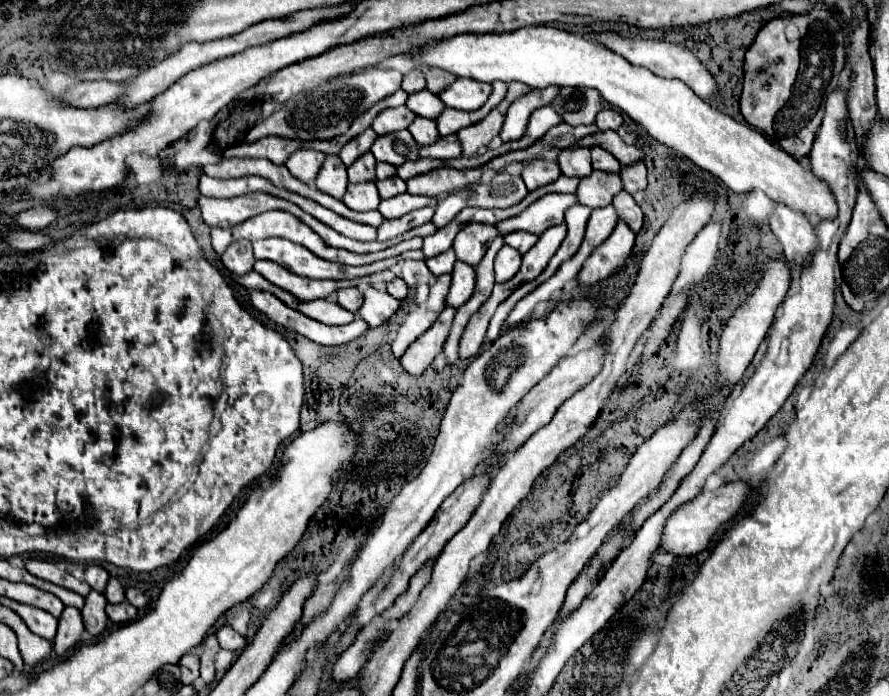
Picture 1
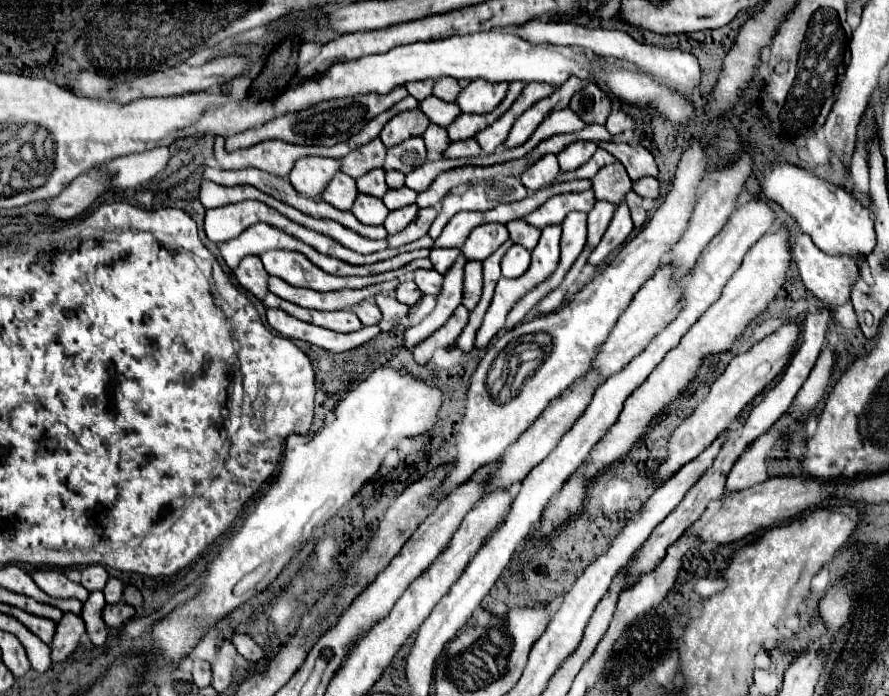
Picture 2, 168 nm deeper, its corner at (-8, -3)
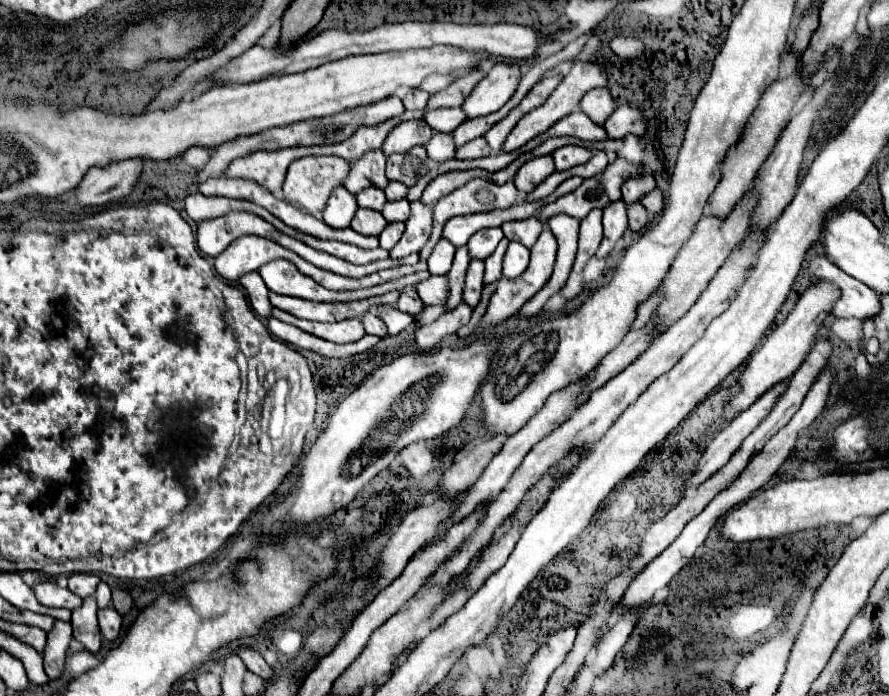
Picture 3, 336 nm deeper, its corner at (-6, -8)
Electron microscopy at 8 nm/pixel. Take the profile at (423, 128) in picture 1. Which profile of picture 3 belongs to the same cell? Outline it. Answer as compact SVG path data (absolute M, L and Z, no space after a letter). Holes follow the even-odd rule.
M436 132L432 136L432 140L426 144L426 150L428 150L428 158L436 160L436 162L446 162L446 160L454 158L456 146L454 146L454 140L452 140L452 134Z

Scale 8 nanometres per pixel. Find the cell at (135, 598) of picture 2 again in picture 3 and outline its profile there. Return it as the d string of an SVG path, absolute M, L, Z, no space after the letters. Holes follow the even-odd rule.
M114 590L112 592L112 602L114 602L114 608L120 612L120 614L126 614L126 612L130 612L130 608L132 608L132 596L128 594L128 592L124 592L124 590Z

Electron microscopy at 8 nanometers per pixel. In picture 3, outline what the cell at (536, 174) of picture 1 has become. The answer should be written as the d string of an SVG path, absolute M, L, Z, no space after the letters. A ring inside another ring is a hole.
M550 154L546 156L538 156L534 160L528 160L516 174L514 184L520 192L530 194L538 184L542 184L552 172L554 172L554 160Z

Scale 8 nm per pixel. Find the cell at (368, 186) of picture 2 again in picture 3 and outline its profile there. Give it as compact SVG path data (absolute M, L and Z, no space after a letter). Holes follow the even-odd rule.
M368 186L364 188L362 192L356 194L356 202L360 208L370 208L370 210L382 210L384 202L386 202L386 196L380 188L376 186Z

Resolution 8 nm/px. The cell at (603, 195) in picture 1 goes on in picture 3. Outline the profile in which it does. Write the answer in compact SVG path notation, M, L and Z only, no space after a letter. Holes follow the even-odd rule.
M616 158L602 174L600 174L600 186L604 188L606 196L610 198L610 202L622 200L620 194L620 186L624 184L624 180L628 180L630 176L638 176L640 174L640 166L624 160L624 158Z

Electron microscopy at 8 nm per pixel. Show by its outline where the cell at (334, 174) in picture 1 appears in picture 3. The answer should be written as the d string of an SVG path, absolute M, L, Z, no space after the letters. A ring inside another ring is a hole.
M344 186L334 188L324 208L324 222L332 228L348 228L356 210L358 204L354 200L354 194L350 194Z

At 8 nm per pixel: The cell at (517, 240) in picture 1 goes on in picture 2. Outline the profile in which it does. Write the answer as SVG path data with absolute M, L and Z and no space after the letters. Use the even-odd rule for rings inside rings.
M514 219L506 223L506 229L510 231L510 239L518 245L524 245L528 251L532 251L540 239L540 229L528 225L524 219Z

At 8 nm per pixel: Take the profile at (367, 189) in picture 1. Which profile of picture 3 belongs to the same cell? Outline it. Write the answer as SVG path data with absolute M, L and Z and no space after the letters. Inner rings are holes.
M358 208L356 210L356 216L352 218L352 224L350 228L364 234L364 236L378 236L384 226L388 222L384 220L384 216L380 212L372 212L372 210L366 210L366 208Z

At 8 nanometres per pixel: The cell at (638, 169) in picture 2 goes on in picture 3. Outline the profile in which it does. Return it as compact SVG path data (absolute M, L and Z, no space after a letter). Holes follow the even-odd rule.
M644 172L644 174L634 176L634 178L630 178L630 180L626 180L622 184L622 198L624 198L624 202L636 202L636 200L640 200L644 194L648 194L654 188L656 188L654 176Z

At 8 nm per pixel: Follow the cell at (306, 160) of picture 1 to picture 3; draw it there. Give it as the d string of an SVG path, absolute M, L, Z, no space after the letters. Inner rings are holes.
M336 156L300 158L288 168L284 196L308 212L322 212L332 188L344 182L348 170L350 164Z

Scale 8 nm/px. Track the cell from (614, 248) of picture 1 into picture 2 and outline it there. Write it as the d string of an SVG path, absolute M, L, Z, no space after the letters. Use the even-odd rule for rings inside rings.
M620 203L612 221L610 221L610 225L608 225L608 229L606 229L606 233L604 233L604 237L602 237L602 241L598 243L598 247L590 255L588 263L598 265L602 259L606 259L606 255L610 251L618 249L628 239L632 229L634 229L634 225L632 225L632 219L630 219L630 211L628 211L626 203Z

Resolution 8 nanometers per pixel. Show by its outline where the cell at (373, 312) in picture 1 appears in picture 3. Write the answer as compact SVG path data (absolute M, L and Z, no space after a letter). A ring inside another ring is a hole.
M378 306L378 316L388 326L388 336L400 334L404 328L408 328L414 322L414 316L410 316L406 312L400 312L394 306Z

